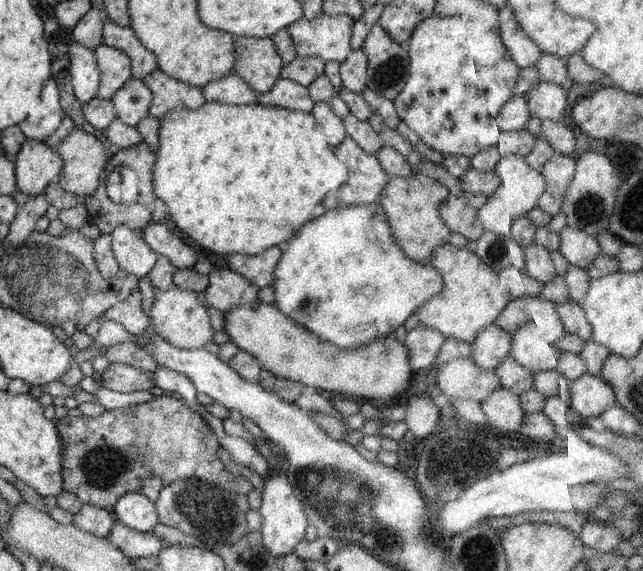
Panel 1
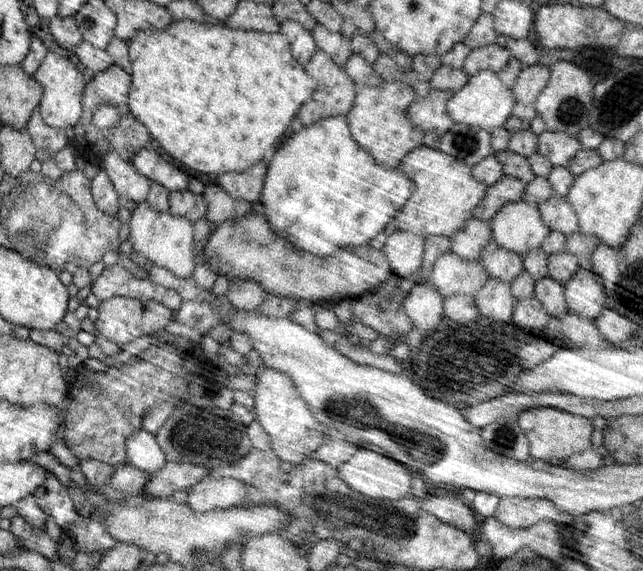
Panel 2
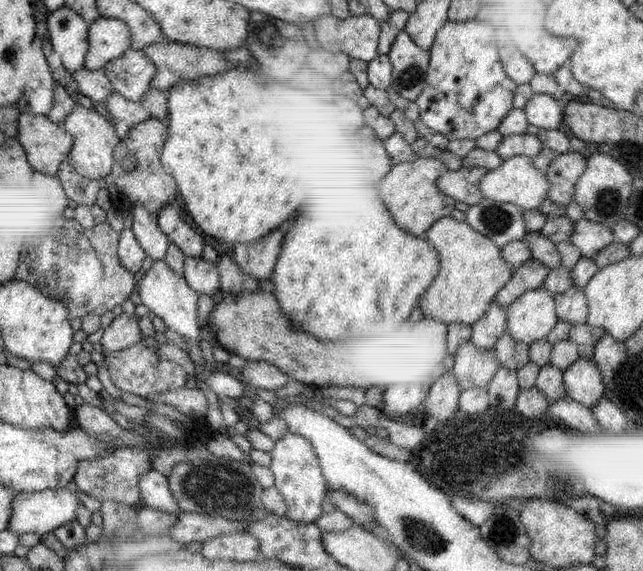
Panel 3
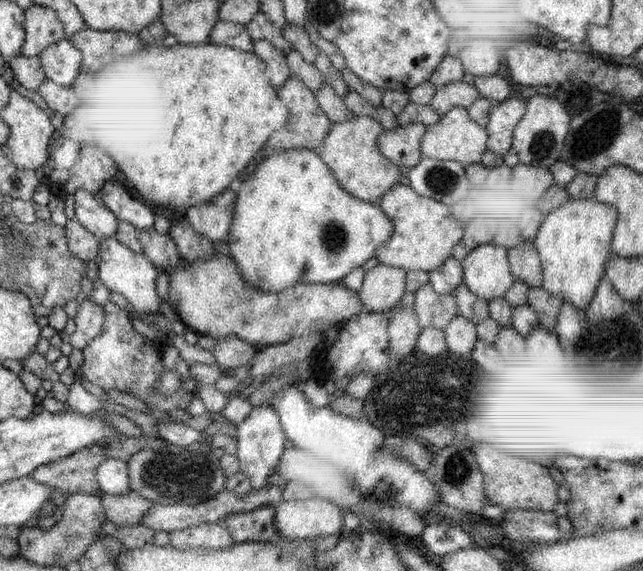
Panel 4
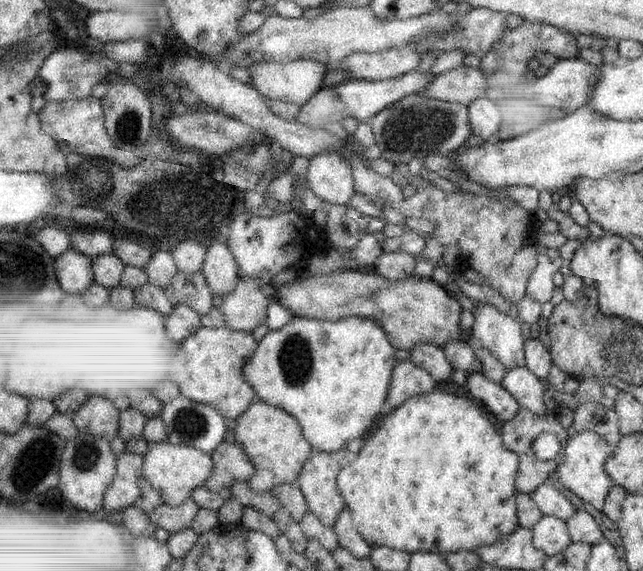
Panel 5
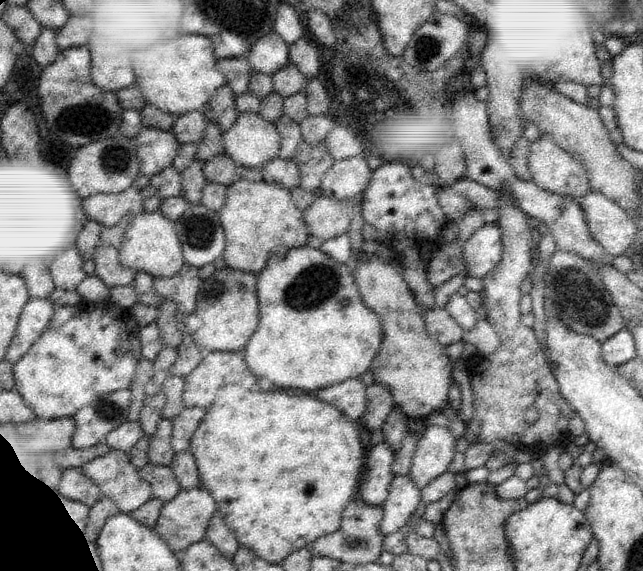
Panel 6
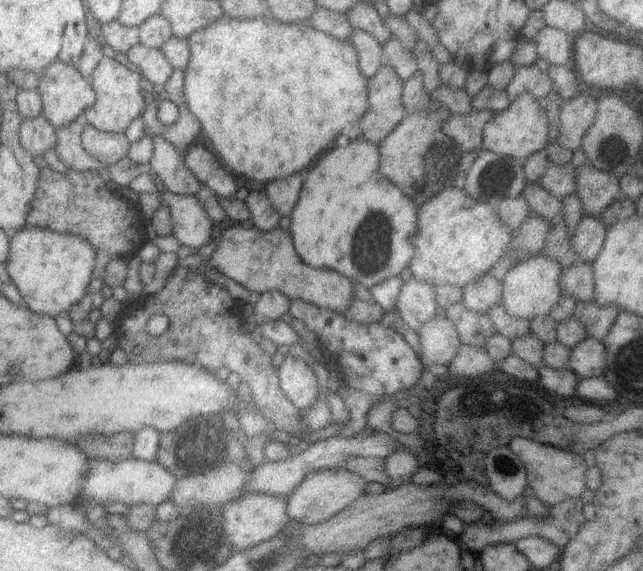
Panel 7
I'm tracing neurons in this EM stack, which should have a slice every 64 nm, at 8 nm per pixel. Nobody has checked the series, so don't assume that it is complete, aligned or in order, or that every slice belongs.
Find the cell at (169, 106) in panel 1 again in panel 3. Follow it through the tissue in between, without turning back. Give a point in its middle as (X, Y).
(180, 61)

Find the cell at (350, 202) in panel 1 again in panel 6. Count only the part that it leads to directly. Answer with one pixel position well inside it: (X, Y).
(217, 367)

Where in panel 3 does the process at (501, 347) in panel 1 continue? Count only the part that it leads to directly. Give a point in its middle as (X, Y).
(488, 332)

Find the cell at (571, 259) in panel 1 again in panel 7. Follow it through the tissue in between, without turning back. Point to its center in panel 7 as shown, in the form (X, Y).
(598, 190)

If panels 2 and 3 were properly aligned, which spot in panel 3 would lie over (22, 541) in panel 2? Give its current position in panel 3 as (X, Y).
(36, 570)

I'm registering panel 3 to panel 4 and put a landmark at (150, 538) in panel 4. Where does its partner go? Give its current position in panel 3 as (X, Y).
(186, 547)

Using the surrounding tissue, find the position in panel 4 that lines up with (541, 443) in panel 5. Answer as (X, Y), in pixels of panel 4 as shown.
(69, 155)

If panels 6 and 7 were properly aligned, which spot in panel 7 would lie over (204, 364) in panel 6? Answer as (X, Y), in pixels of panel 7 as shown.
(402, 109)

